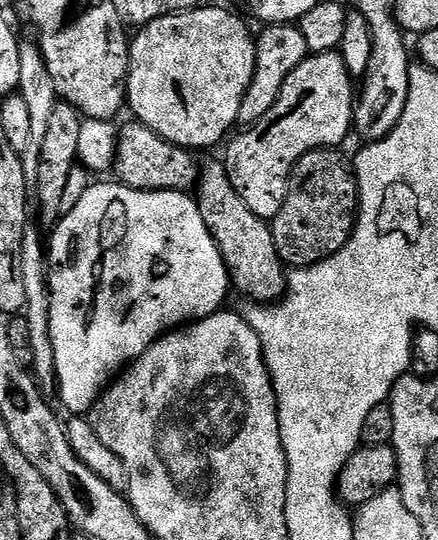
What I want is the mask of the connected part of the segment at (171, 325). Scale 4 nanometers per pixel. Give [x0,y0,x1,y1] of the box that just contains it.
[46,180,230,416]

